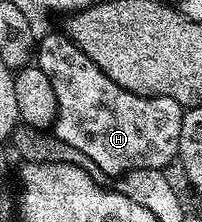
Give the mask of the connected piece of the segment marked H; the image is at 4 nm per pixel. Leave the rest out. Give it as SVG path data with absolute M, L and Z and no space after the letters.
M60 31L39 38L34 50L34 61L42 71L46 71L46 75L50 75L50 87L54 87L58 103L54 122L55 137L62 143L68 143L82 151L95 168L100 168L104 173L125 175L138 168L164 171L168 169L167 165L171 161L177 160L185 106L179 105L169 97L143 97L118 87L118 83L110 80L69 37Z

